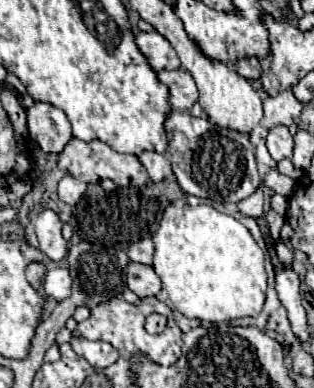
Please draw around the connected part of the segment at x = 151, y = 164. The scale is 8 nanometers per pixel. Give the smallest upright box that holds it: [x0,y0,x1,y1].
[139,152,173,182]

